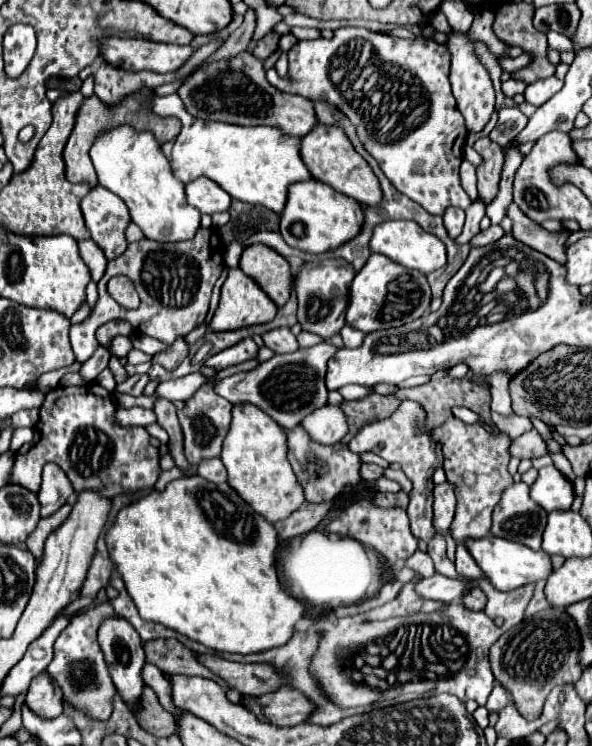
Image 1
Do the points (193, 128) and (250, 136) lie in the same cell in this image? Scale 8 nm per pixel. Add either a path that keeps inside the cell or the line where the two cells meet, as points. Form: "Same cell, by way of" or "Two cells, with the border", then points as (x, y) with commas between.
Same cell, by way of (222, 134)

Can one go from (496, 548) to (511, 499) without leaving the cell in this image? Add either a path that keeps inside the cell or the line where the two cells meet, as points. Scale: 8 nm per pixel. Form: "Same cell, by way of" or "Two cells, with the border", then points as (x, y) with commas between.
Two cells, with the border (490, 534), (493, 537), (516, 541), (521, 543), (521, 545), (530, 547), (533, 551), (542, 550)

